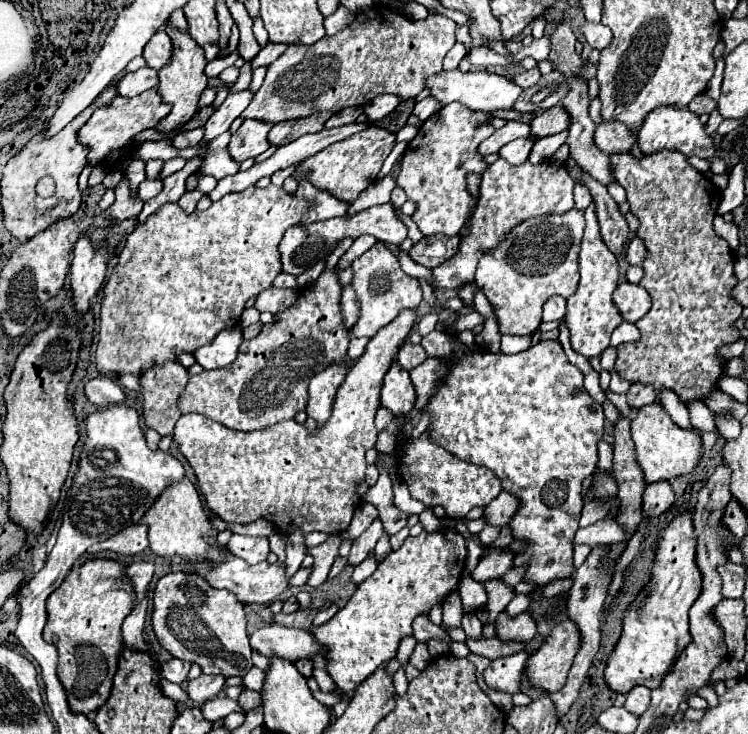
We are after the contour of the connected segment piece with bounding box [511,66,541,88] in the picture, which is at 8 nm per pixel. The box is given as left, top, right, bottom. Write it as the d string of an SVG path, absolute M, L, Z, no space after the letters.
M535 66L535 68L531 68L531 70L523 72L523 74L511 76L511 78L513 78L513 82L517 82L521 88L529 88L529 86L533 86L533 84L537 84L537 82L539 82L541 72L539 72L539 68Z

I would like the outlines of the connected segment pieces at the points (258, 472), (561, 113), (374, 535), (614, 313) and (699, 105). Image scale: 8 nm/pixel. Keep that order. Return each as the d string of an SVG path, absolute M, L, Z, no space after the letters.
M405 308L369 340L363 356L349 368L337 392L333 418L315 434L309 434L295 420L279 422L269 430L237 432L205 416L181 416L173 440L195 470L207 506L225 522L247 524L265 518L279 530L299 528L303 534L313 530L343 532L361 504L355 486L365 478L365 450L377 442L379 432L373 418L381 406L383 378L415 320L417 308Z
M553 106L541 114L537 114L537 118L533 118L533 122L529 124L533 136L549 136L549 134L557 134L557 132L565 132L571 126L571 116L569 112L563 110L563 106Z
M377 518L357 540L353 540L351 554L349 554L349 558L347 558L349 566L361 564L361 562L367 558L367 554L375 548L375 544L377 544L377 540L381 538L381 534L383 534L383 524L381 524L381 520Z
M591 202L589 208L585 210L585 220L587 220L587 226L581 240L581 252L579 252L581 280L579 280L577 292L567 300L565 324L571 332L573 350L591 358L591 356L599 356L609 346L609 336L623 322L623 318L611 300L611 294L619 286L619 264L601 238L599 220L595 214L595 202Z
M699 94L699 96L695 96L695 98L689 102L689 110L695 112L697 116L709 114L709 112L715 110L715 108L717 108L717 104L715 104L707 94Z

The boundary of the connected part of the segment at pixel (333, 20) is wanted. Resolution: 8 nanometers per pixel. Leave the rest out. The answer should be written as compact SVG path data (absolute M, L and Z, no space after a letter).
M339 6L338 9L324 20L326 36L332 36L337 32L346 28L355 19L355 14L349 11L344 6Z

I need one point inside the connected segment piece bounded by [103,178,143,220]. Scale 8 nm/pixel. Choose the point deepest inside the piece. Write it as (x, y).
(125, 206)

